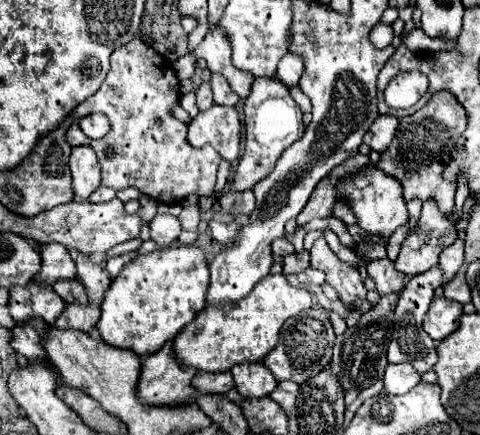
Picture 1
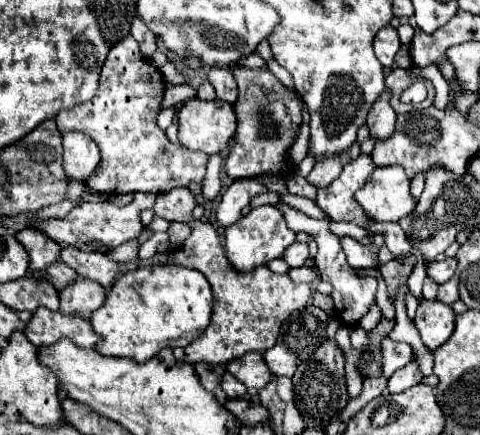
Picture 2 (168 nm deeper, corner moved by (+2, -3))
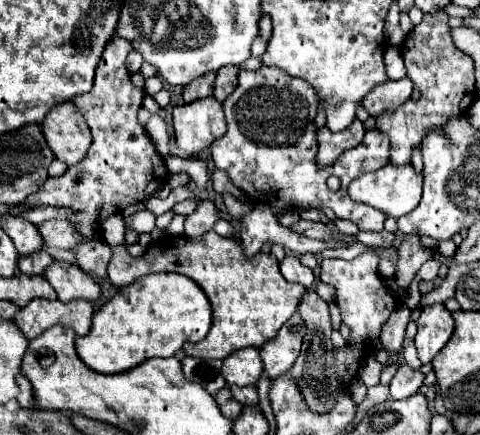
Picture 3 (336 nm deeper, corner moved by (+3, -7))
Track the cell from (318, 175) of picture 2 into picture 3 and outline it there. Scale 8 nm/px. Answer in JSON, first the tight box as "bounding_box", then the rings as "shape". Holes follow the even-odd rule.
{"bounding_box":[318,119,366,167],"shape":[[[360,119],[352,121],[352,127],[346,127],[340,133],[328,131],[328,127],[318,129],[318,165],[328,167],[332,165],[344,151],[356,147],[366,133],[366,127]]]}

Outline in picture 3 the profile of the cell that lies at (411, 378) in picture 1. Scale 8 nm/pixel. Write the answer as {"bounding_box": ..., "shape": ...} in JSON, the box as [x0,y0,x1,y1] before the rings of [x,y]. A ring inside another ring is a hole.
{"bounding_box":[390,363,424,399],"shape":[[[404,363],[404,365],[400,365],[400,369],[396,371],[396,375],[390,381],[390,395],[392,395],[392,399],[406,399],[406,397],[418,393],[422,383],[424,383],[422,371],[412,369]]]}

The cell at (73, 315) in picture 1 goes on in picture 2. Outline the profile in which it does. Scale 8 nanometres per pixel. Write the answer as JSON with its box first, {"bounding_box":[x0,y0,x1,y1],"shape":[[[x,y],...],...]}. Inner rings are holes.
{"bounding_box":[59,277,105,319],"shape":[[[79,277],[73,285],[63,289],[59,297],[61,297],[61,307],[59,307],[61,313],[81,315],[83,319],[89,319],[93,311],[97,311],[103,305],[105,291],[99,283]]]}

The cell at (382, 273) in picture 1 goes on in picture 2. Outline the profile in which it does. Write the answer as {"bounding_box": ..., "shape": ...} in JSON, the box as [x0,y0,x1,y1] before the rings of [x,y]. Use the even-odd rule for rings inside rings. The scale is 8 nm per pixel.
{"bounding_box":[341,237,379,269],"shape":[[[343,237],[341,247],[343,247],[351,267],[367,267],[367,269],[377,269],[379,267],[379,261],[377,261],[379,249],[373,247],[373,243],[361,245],[351,237]]]}

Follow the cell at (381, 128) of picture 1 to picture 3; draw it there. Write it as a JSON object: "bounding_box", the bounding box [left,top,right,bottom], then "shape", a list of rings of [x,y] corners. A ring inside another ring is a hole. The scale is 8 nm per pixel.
{"bounding_box":[364,77,412,117],"shape":[[[408,77],[398,79],[398,81],[388,81],[380,83],[380,87],[374,87],[364,99],[364,107],[370,115],[378,117],[384,111],[392,111],[398,105],[402,105],[412,93],[412,81]]]}

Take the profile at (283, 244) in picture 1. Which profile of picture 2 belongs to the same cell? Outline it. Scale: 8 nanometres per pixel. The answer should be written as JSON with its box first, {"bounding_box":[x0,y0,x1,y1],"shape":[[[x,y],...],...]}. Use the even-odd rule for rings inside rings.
{"bounding_box":[283,241,309,267],"shape":[[[301,241],[291,243],[291,247],[285,249],[283,259],[285,259],[285,263],[287,263],[289,267],[299,267],[299,265],[303,265],[303,263],[309,259],[307,243],[301,243]]]}

